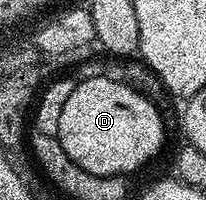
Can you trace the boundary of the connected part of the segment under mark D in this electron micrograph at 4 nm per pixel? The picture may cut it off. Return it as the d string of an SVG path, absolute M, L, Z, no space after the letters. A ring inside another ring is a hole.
M94 73L91 79L86 79L83 83L75 82L70 89L68 101L64 101L64 105L60 109L60 117L56 124L56 134L60 145L64 145L64 153L68 153L68 157L72 157L72 161L76 161L76 165L80 165L82 169L88 169L88 173L96 173L97 175L124 175L133 176L133 171L138 171L145 165L149 159L154 159L158 155L158 150L162 147L162 115L159 108L152 101L148 101L136 89L132 89L128 85L120 85L120 81L108 81L108 77L104 77L100 73Z

